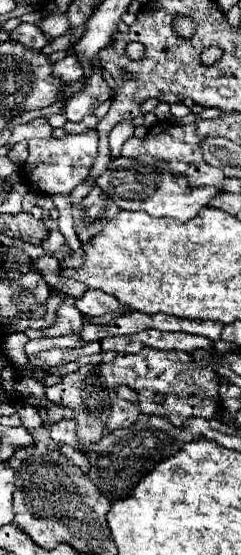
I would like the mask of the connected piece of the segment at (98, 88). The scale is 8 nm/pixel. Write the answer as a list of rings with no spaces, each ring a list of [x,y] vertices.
[[[95,66],[91,76],[85,80],[85,86],[77,92],[77,96],[73,96],[67,102],[65,116],[71,122],[79,122],[79,120],[83,120],[83,116],[93,114],[93,110],[99,104],[103,104],[107,98],[111,98],[111,88],[109,88],[109,84],[103,78],[101,68]]]

